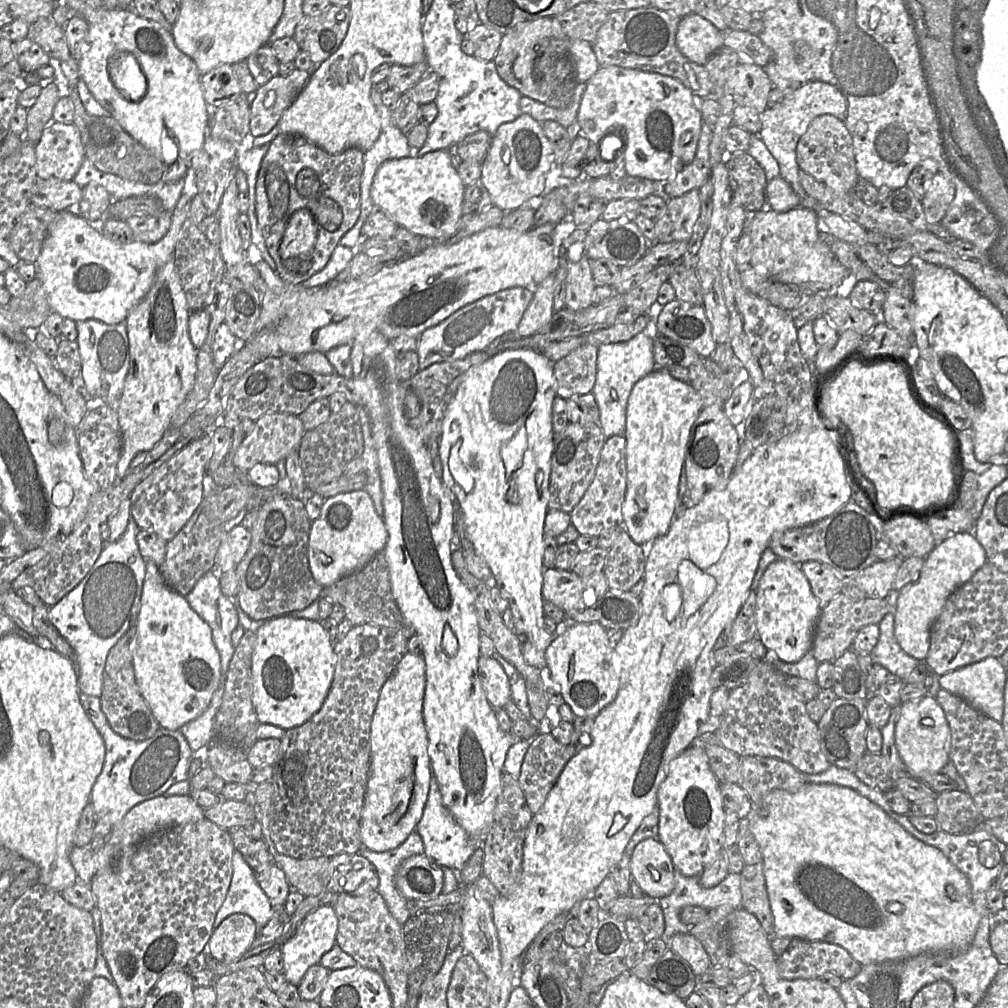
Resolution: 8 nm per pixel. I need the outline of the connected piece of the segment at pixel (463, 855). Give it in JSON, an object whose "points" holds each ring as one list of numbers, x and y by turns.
{"points":[[434,775,430,780,428,799,423,816,419,821,416,832,419,833,424,844,424,854,441,867,448,867,458,873,464,868,478,845,483,841,476,841,453,818,443,802,441,787]]}

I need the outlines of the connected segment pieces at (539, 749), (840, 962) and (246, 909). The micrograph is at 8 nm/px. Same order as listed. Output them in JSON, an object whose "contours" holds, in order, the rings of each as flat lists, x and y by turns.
{"contours":[[[548,731,539,732,530,741,517,780,533,815,539,812,574,754,573,745,559,743]],[[792,938,787,950,777,957,780,975,786,980,819,979,827,972,839,975,849,981,861,971,859,964,843,947,823,941,808,941]],[[235,851,232,858,233,876,226,898,217,912,214,927,217,927,226,917,232,914,245,914,250,916,256,923,258,930,264,928,274,911,268,896,259,885,254,869,244,860,243,856]]]}

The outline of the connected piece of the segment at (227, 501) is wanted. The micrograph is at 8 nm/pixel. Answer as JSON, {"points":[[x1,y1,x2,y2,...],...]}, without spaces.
{"points":[[210,475,203,480,204,498,186,525,167,542,164,562,159,566,165,584,183,596,188,595,198,580,216,569,216,555,226,536,225,524,244,509,258,489,252,482,231,485,227,488,214,487]]}

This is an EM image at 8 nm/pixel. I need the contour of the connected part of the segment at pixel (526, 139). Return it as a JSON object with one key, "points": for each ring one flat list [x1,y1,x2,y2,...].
{"points":[[521,113,514,121,501,124,492,136,487,155,481,163,480,180,490,195,492,205,508,212,540,199,546,192,546,177,552,163,554,163,552,146,541,124,530,115]]}

